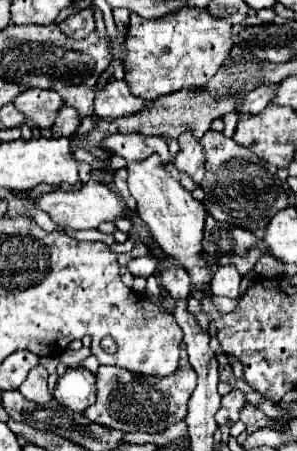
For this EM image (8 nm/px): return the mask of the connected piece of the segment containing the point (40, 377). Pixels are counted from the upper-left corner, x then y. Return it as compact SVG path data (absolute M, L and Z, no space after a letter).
M35 365L35 367L29 371L27 379L25 379L25 381L21 383L21 387L19 387L21 395L27 397L27 399L33 401L33 403L47 405L47 403L53 399L53 395L51 395L49 389L47 389L47 377L49 377L49 373L45 371L45 367Z

